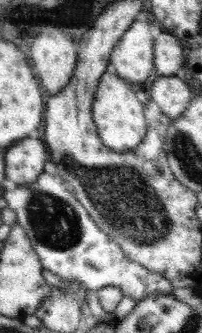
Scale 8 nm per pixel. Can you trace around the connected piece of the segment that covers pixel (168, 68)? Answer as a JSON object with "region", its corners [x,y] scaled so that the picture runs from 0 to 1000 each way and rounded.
{"region":[[[822,93],[767,111],[762,201],[777,204],[782,228],[866,231],[886,207],[921,198],[901,132]]]}

